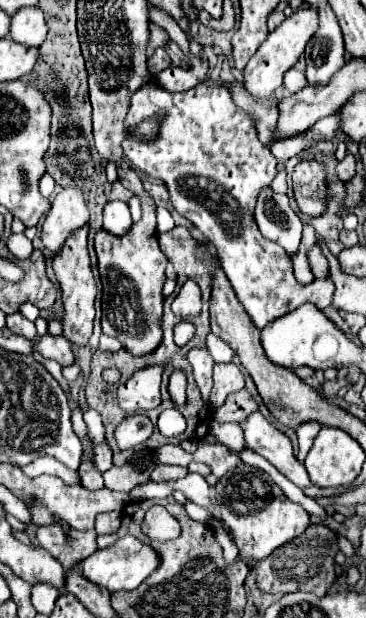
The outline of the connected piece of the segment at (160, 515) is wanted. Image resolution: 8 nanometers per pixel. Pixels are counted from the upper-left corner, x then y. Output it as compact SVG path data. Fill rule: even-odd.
M156 505L146 512L142 522L142 532L150 540L166 542L180 536L180 524L163 506Z

